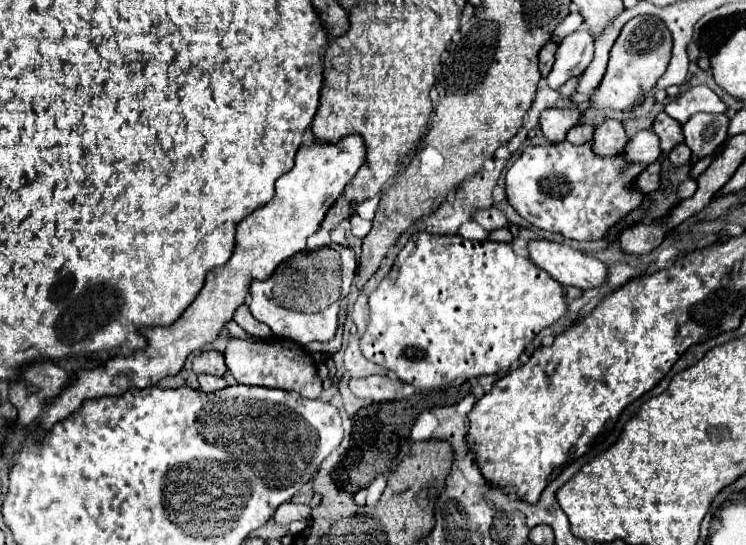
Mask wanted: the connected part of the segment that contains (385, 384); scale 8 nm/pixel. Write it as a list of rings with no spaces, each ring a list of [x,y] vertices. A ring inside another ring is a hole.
[[[370,375],[364,379],[352,379],[350,389],[356,397],[368,401],[394,401],[396,393],[402,389],[400,379],[392,379],[388,375]]]

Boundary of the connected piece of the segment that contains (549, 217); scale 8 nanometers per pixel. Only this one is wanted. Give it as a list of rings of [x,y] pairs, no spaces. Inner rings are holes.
[[[592,139],[584,145],[572,145],[568,141],[562,141],[556,145],[526,147],[520,159],[506,173],[506,197],[520,217],[524,217],[530,225],[542,231],[560,233],[562,237],[576,239],[576,241],[596,241],[596,239],[602,239],[604,233],[620,217],[628,215],[632,209],[636,209],[642,203],[644,193],[634,187],[634,179],[644,169],[646,165],[628,161],[624,153],[618,153],[612,157],[596,155],[592,151]]]

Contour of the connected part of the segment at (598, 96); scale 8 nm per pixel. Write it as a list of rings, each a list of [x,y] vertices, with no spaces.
[[[638,15],[624,23],[612,51],[606,75],[596,93],[590,95],[590,105],[594,109],[632,109],[636,103],[644,99],[644,95],[656,85],[670,63],[672,51],[672,35],[668,27],[652,15]]]

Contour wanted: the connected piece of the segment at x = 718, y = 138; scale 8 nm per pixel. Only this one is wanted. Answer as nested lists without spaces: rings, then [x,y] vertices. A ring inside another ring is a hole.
[[[696,113],[688,119],[686,125],[682,125],[686,145],[692,149],[694,155],[700,159],[710,155],[726,137],[728,129],[728,117],[726,115],[708,115],[708,113]]]

